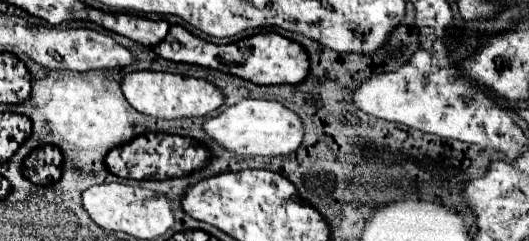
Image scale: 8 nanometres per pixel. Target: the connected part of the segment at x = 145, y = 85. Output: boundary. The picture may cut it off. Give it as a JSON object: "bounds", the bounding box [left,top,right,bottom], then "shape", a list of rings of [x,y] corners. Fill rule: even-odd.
{"bounds":[121,72,225,120],"shape":[[[131,72],[121,80],[121,90],[129,104],[141,114],[173,120],[173,118],[195,118],[207,116],[217,110],[225,102],[223,90],[219,90],[213,82],[203,78],[187,78],[169,72]]]}

